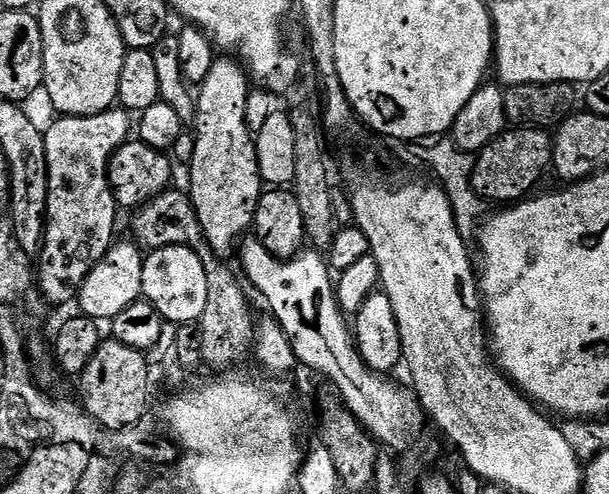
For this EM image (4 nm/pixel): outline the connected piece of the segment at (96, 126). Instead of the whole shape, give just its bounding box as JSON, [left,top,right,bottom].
[35,109,134,303]

